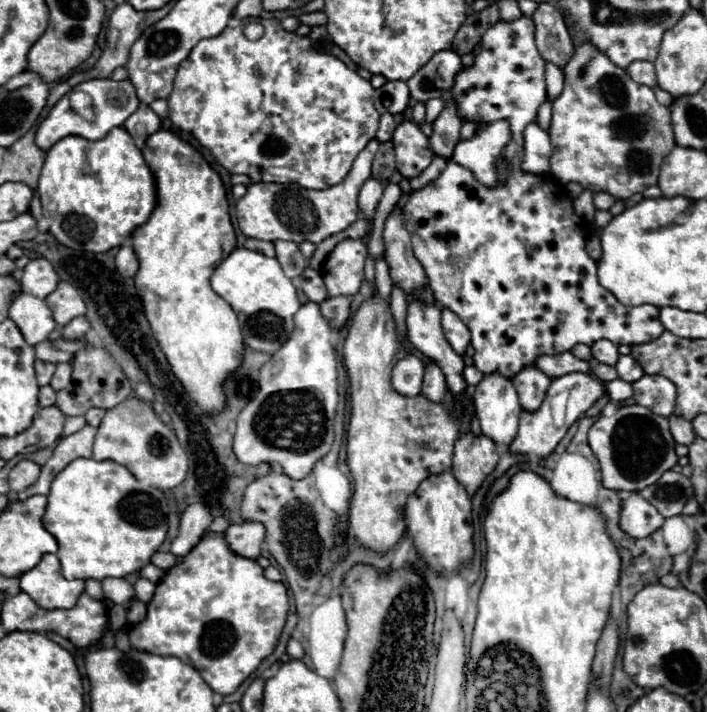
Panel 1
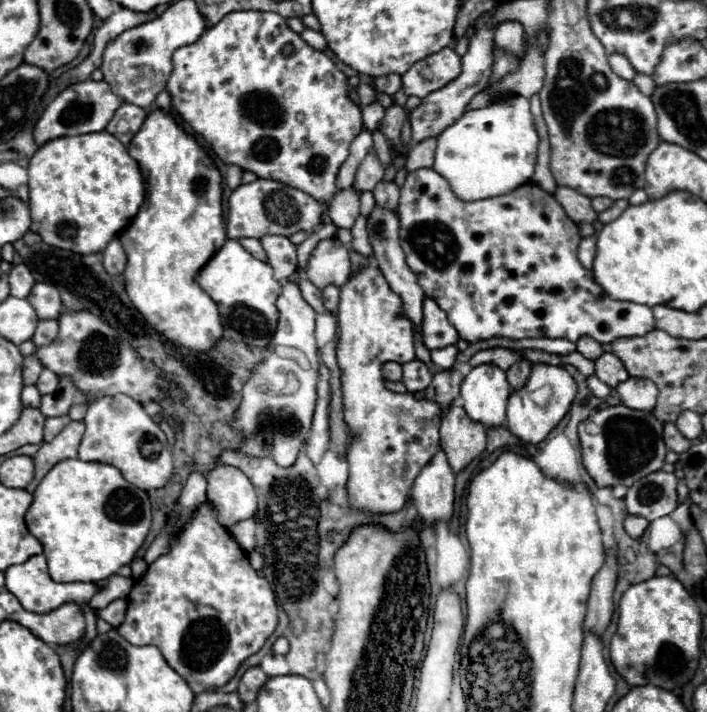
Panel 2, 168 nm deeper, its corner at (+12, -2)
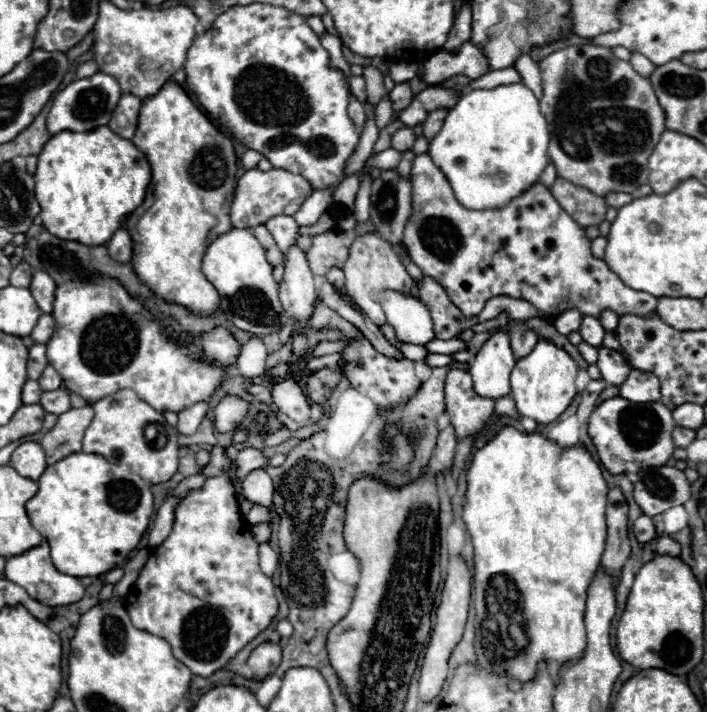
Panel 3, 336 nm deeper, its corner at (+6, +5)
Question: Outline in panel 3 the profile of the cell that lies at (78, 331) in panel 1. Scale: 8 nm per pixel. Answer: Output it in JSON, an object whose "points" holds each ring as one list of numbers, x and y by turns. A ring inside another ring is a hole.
{"points":[[42,314,40,320,38,320,38,324,36,324,36,328,32,330,30,338,34,342,38,342,38,344,46,344,50,340,52,332,54,332,54,318,50,314]]}

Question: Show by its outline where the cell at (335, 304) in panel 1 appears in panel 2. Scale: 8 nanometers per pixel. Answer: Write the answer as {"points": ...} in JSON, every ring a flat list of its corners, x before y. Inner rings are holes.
{"points":[[328,285,328,287,322,291,322,295,324,295,324,307,326,307,330,313,336,313,336,307,338,307,338,303,340,303,340,289,334,287,334,285]]}

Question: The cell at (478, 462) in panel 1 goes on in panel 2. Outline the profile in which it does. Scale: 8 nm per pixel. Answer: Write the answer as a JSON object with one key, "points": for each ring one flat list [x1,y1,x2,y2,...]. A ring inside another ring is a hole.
{"points":[[452,405,440,425,440,443,452,471,460,473,486,449,486,429,474,423,462,407]]}

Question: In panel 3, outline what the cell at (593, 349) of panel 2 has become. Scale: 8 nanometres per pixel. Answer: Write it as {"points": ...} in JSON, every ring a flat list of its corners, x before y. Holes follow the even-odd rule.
{"points":[[584,316,578,332,582,334,584,342,588,342,588,344,592,344,592,346,596,346,596,348,602,344,604,328,602,328,602,324,600,324,598,318,594,318,594,316]]}

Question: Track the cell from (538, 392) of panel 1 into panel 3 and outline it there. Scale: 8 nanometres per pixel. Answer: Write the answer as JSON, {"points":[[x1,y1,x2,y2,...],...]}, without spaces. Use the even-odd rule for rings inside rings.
{"points":[[512,320,512,330,510,330,510,342,512,342,512,350,516,358,522,358,526,354,532,352,532,348,538,342,536,332,532,332,530,328,526,328,524,320]]}

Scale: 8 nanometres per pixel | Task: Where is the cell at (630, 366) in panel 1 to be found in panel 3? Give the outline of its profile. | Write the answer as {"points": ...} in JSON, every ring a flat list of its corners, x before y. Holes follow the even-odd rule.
{"points":[[608,348,598,350,598,362,596,364,600,368,602,380,606,384,614,384,614,386,620,386,630,372,630,366,622,358,622,354,616,350,608,350]]}

